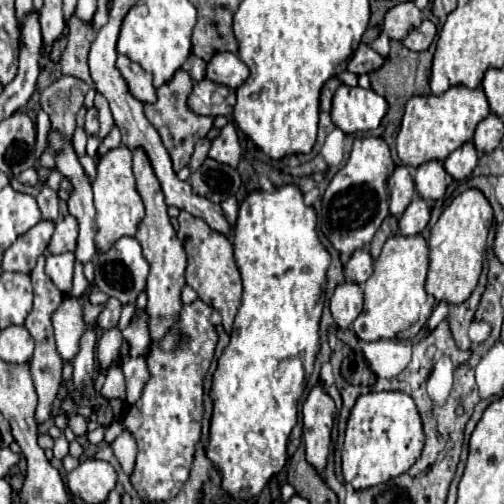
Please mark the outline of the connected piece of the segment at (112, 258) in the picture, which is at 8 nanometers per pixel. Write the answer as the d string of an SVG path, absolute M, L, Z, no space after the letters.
M124 236L118 242L114 242L114 246L108 252L96 252L96 256L92 258L94 262L94 284L98 286L98 290L102 290L108 296L118 298L122 304L134 302L138 298L138 294L146 288L146 276L148 276L148 262L142 256L140 250L140 242L136 238Z

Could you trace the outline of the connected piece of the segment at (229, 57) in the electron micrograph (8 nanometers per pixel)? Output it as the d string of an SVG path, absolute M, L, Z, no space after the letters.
M220 52L208 62L206 78L230 88L238 88L250 76L248 66L232 52Z

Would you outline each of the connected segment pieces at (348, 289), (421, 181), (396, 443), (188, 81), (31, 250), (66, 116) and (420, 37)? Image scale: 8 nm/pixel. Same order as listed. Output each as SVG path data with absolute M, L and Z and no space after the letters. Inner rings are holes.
M348 282L336 288L334 296L330 298L330 310L340 330L348 330L352 326L356 316L362 312L362 304L364 304L364 294L358 284Z
M426 162L416 170L414 186L420 198L424 200L440 200L446 192L446 172L442 162Z
M370 392L356 400L342 446L342 474L354 490L372 488L404 474L424 446L422 422L414 400L404 392Z
M180 68L176 70L176 76L168 84L162 84L158 88L158 100L154 104L144 104L144 114L152 122L152 126L158 130L162 144L174 162L176 172L190 162L194 144L208 134L208 130L212 128L212 120L214 120L212 116L198 116L188 108L188 96L192 92L192 84L194 80L190 78L190 74Z
M40 220L24 236L20 236L6 252L2 260L2 270L6 272L30 272L36 266L38 256L46 250L48 240L54 232L52 220Z
M62 76L40 94L40 106L48 114L52 130L60 132L64 140L72 142L76 128L76 114L82 108L84 96L90 86L74 76Z
M424 20L422 26L414 28L414 30L402 40L402 44L404 44L408 50L420 52L420 50L428 50L428 46L434 42L434 38L436 38L436 26L434 26L430 20Z

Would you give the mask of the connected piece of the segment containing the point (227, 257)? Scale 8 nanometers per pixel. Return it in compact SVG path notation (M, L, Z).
M184 210L180 212L178 222L180 222L178 238L184 244L184 250L188 256L186 284L196 290L200 300L204 300L206 304L220 310L224 330L230 334L232 324L234 324L234 316L236 316L236 310L238 310L240 298L242 298L242 280L240 280L238 268L234 264L232 242L226 236L208 228L208 224L204 220L200 220L200 218L184 212Z

